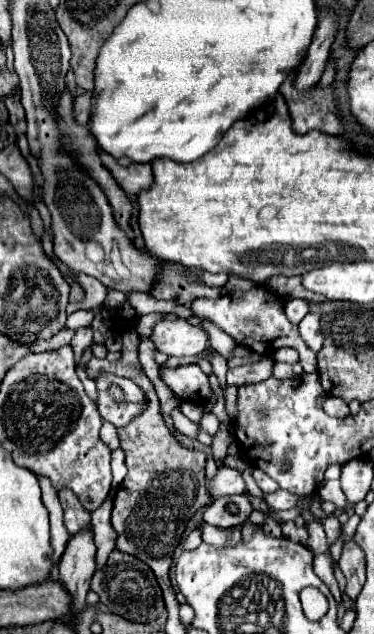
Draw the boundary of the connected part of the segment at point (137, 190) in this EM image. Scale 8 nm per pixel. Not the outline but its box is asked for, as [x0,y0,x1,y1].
[100,152,154,196]

